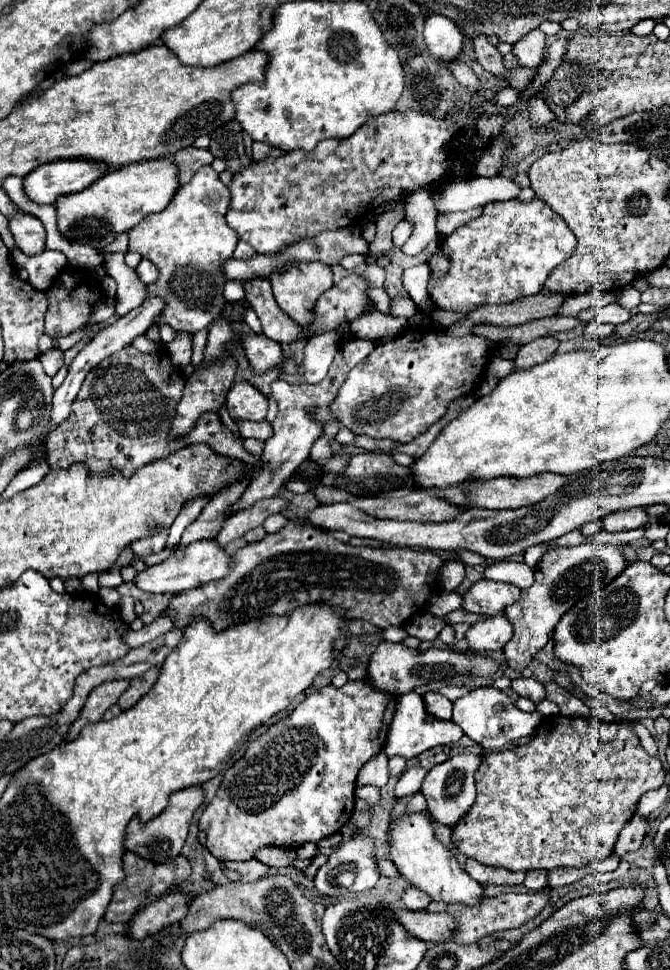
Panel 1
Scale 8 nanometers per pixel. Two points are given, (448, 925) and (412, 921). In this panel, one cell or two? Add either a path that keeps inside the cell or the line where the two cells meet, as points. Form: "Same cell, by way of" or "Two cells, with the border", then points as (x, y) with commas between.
Same cell, by way of (432, 919)

